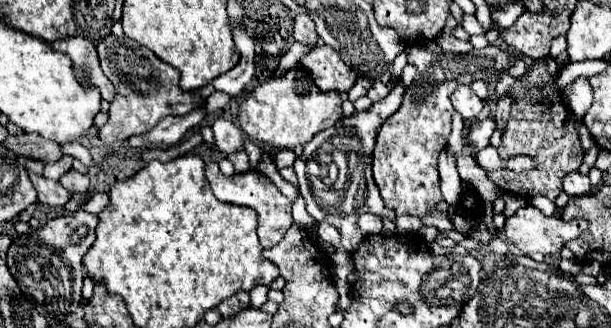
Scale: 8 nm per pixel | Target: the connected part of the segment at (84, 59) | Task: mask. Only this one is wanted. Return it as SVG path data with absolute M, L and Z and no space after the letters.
M67 37L63 41L55 41L53 49L65 53L71 57L77 79L83 85L97 85L101 89L101 97L105 101L111 101L115 97L113 83L103 75L95 51L95 43L83 37Z

